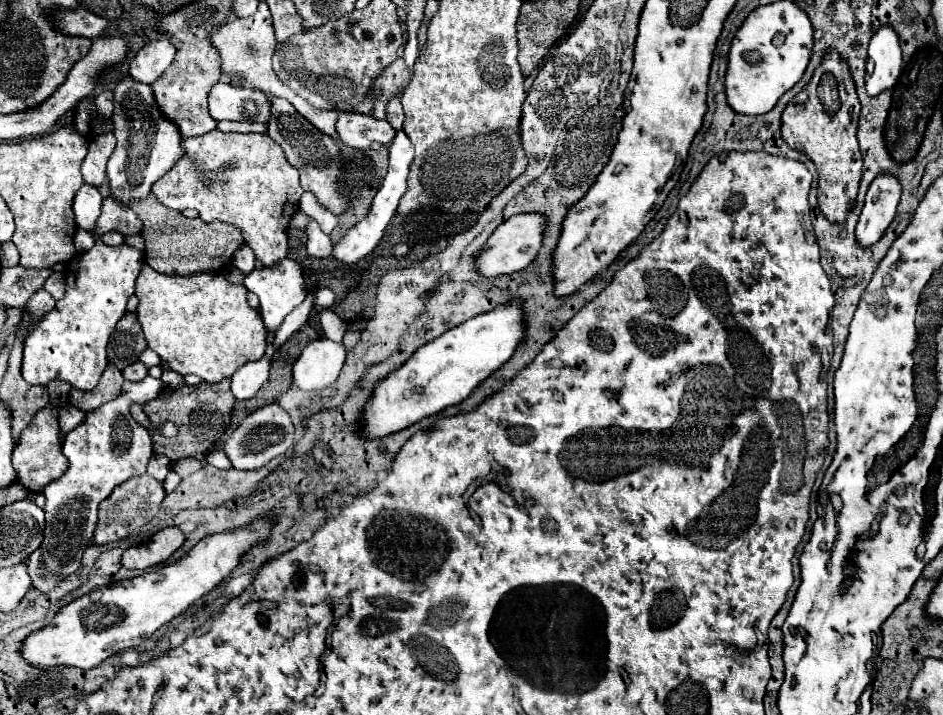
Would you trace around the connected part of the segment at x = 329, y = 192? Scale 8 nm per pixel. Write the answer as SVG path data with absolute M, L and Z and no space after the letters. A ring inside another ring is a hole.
M269 97L269 103L271 103L271 117L267 123L267 129L269 129L267 133L273 141L281 145L281 149L287 155L287 161L299 169L301 187L305 191L315 193L317 201L323 207L327 207L331 213L341 215L349 207L349 201L339 193L339 187L337 187L337 173L341 169L337 141L313 129L313 125L309 125L309 121L305 121L305 117L301 117L293 109L293 105L289 105L289 101L279 97Z

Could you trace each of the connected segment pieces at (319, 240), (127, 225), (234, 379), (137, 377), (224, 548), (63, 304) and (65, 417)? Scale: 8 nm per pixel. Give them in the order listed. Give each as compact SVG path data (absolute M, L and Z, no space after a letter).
M309 219L309 225L305 227L307 233L307 255L309 257L329 257L333 251L333 243L329 235L321 231L315 219Z
M109 195L101 207L103 207L101 215L97 219L97 225L93 227L95 237L105 235L107 227L109 227L109 231L117 231L121 235L137 235L141 231L139 217L127 205L121 205L121 201L117 201L117 197Z
M263 356L261 359L251 361L241 366L231 377L231 391L237 401L251 399L259 387L267 381L271 360Z
M137 361L137 363L129 365L129 367L123 371L123 377L125 377L127 381L141 381L141 379L147 377L147 367L145 367L141 361Z
M255 519L249 529L237 533L219 533L201 539L181 561L145 573L141 577L125 579L115 585L99 587L85 593L57 611L49 625L37 629L21 641L21 657L35 669L51 667L77 667L93 669L107 657L137 647L143 639L151 637L161 625L181 615L197 599L213 591L237 567L241 555L257 541L265 541L273 527L271 519Z
M95 239L95 247L85 253L77 253L65 269L65 297L55 303L41 321L29 325L23 351L23 379L31 385L49 385L51 381L67 381L71 387L89 391L93 389L107 367L107 343L117 321L125 315L125 303L135 293L135 279L143 267L143 253L129 247L109 247L101 239Z
M68 403L59 410L60 439L64 440L67 433L79 425L86 417L86 412Z

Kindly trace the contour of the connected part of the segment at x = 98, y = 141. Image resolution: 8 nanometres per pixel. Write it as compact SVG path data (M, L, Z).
M113 133L97 135L97 137L91 139L87 157L85 157L83 165L81 165L85 183L95 185L95 187L99 187L103 183L103 179L105 179L105 165L109 161L113 149L115 149L115 137L113 137Z

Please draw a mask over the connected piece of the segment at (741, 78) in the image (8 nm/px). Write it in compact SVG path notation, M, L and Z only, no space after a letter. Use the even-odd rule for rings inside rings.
M777 1L751 11L735 33L729 49L729 65L725 73L725 95L729 107L741 115L769 113L779 97L803 77L811 49L813 25L793 1ZM775 35L785 35L783 45L773 45Z

